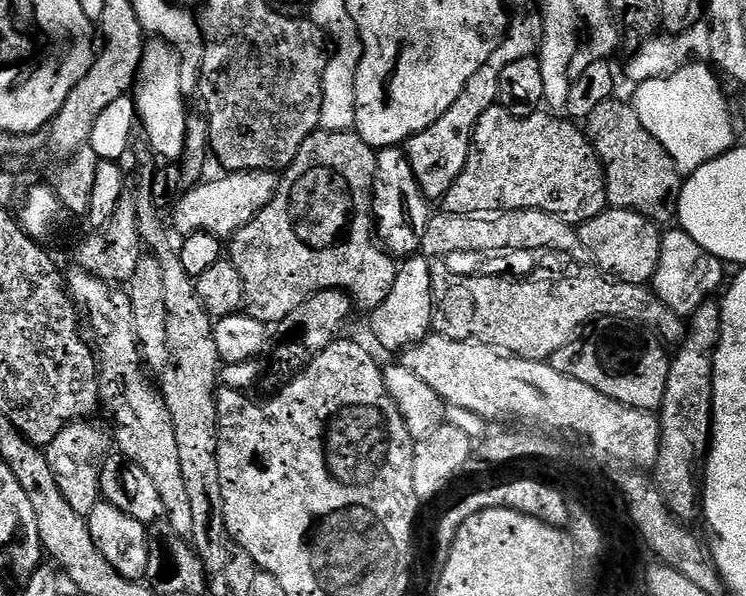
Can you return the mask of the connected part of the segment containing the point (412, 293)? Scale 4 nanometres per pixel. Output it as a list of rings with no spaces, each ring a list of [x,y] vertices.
[[[417,254],[407,257],[397,267],[394,287],[386,294],[386,302],[370,313],[372,336],[388,352],[403,353],[404,349],[420,344],[433,331],[432,327],[432,265],[427,256]]]

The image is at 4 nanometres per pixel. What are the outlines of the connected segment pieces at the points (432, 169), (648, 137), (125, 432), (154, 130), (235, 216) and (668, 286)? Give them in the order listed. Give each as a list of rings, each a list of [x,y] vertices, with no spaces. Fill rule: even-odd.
[[[507,55],[493,56],[487,68],[478,70],[478,74],[474,74],[474,78],[470,78],[466,90],[460,95],[458,102],[454,102],[454,106],[450,106],[450,110],[446,110],[446,114],[442,114],[442,118],[438,118],[429,128],[414,134],[406,141],[410,170],[414,170],[414,178],[418,182],[420,193],[423,194],[425,200],[429,202],[443,201],[450,186],[454,186],[458,174],[462,174],[462,170],[466,166],[466,158],[472,149],[472,135],[476,129],[478,118],[482,114],[486,114],[486,110],[490,110],[497,103],[498,78],[502,78],[502,70],[508,62]]]
[[[613,98],[594,106],[586,121],[586,135],[604,167],[604,181],[611,207],[634,210],[661,226],[667,225],[667,220],[672,222],[677,219],[682,174],[658,138],[654,138],[654,134],[642,126],[631,103],[623,104],[619,98]]]
[[[72,270],[66,276],[68,299],[88,319],[92,327],[91,339],[96,339],[98,349],[98,368],[100,383],[112,396],[116,396],[116,405],[112,412],[116,415],[114,444],[119,455],[126,457],[134,466],[142,466],[146,474],[158,489],[162,497],[162,506],[170,517],[187,514],[190,510],[189,497],[186,494],[185,479],[182,478],[181,461],[178,458],[177,439],[174,438],[174,426],[170,418],[161,389],[154,383],[148,384],[144,377],[145,365],[140,359],[140,348],[136,345],[134,334],[134,310],[130,298],[123,287],[98,278],[89,272]]]
[[[152,38],[144,45],[140,68],[134,85],[135,115],[148,135],[148,144],[161,156],[161,161],[176,162],[183,157],[185,134],[190,113],[184,109],[184,84],[180,81],[181,57],[177,49],[163,38]]]
[[[240,171],[225,173],[221,177],[197,183],[181,195],[172,208],[172,226],[175,229],[185,234],[201,231],[230,238],[270,203],[279,184],[279,177],[270,171]]]
[[[681,230],[665,231],[660,238],[658,268],[652,276],[650,287],[658,299],[670,306],[670,310],[674,310],[679,316],[691,318],[708,299],[717,295],[716,291],[721,291],[725,283],[724,271],[724,261],[717,256],[709,256],[702,250],[702,246],[698,246],[698,242],[694,242],[694,238],[690,238],[690,234]]]

